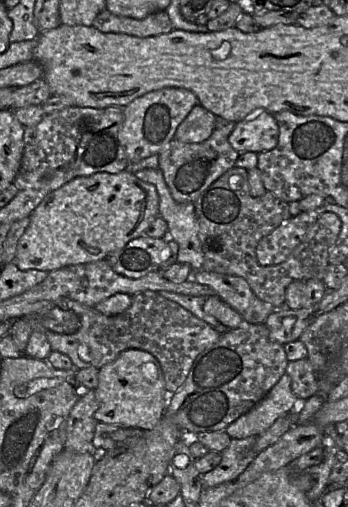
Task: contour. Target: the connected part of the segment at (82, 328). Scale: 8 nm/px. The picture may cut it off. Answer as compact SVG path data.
M151 290L132 296L130 306L113 316L105 316L94 307L76 301L61 299L20 319L25 320L32 331L44 334L51 351L68 356L74 369L99 369L127 349L149 352L161 366L167 394L179 390L197 356L222 336L179 304Z

